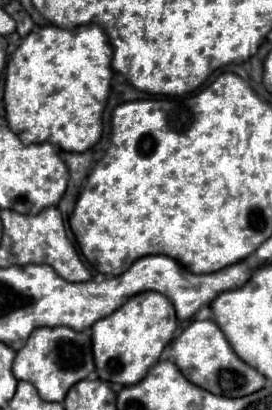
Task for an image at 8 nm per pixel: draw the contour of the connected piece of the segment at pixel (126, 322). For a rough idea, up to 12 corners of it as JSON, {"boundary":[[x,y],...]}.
{"boundary":[[140,292],[92,326],[98,378],[136,384],[174,340],[176,312]]}

